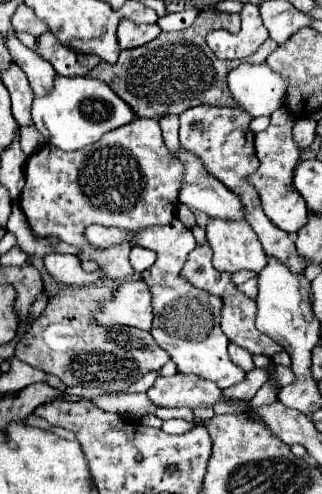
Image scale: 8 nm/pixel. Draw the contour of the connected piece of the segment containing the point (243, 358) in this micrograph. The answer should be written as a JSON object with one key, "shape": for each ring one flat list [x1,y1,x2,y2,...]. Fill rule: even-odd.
{"shape":[[228,344,228,352,230,352,230,360,234,364,238,364,244,372,250,372,254,368,252,364,252,354,246,348,240,348,236,344]]}

